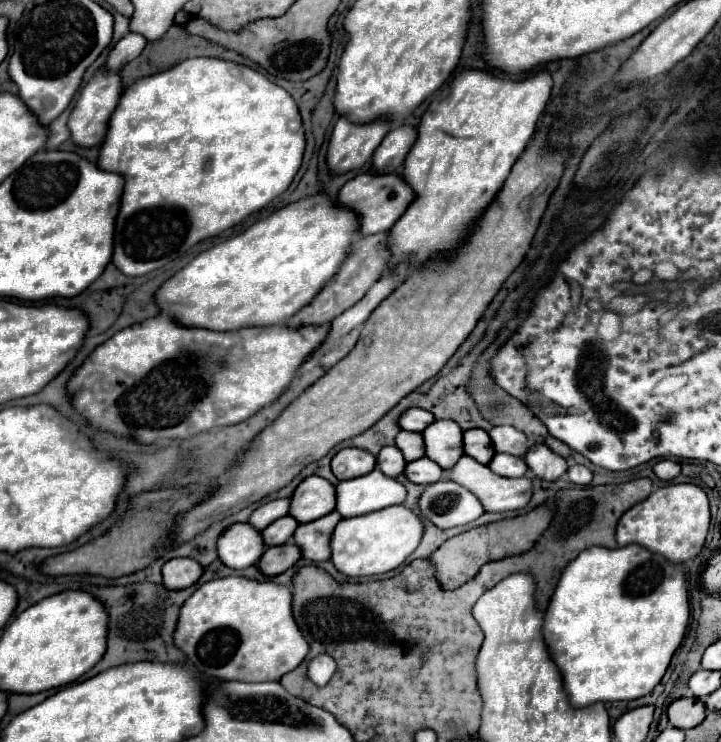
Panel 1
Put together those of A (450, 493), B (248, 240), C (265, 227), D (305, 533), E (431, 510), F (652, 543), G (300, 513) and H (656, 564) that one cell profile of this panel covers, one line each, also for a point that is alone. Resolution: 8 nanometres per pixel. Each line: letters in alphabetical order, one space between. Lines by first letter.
A E
B C
D
F
G
H

